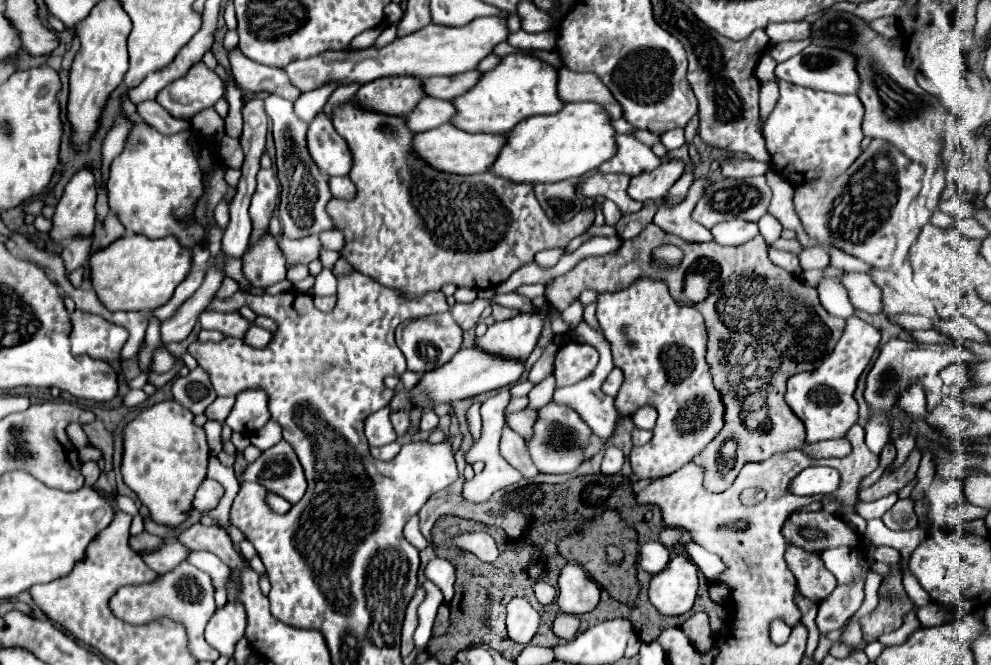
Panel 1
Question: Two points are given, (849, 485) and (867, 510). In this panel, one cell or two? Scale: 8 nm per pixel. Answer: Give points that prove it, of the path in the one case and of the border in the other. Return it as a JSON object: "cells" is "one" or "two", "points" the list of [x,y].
{"cells":"two","points":[[855,513],[854,504],[860,500]]}

